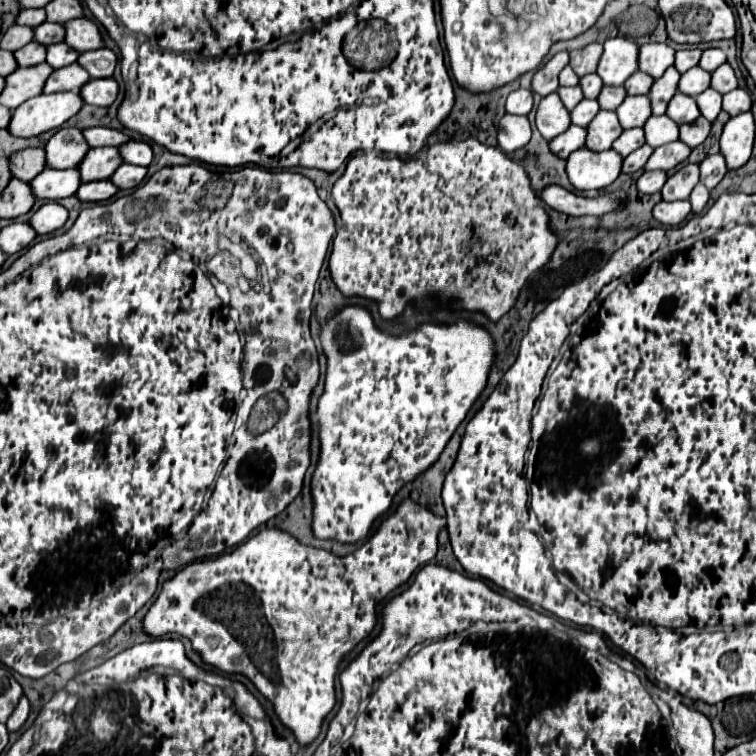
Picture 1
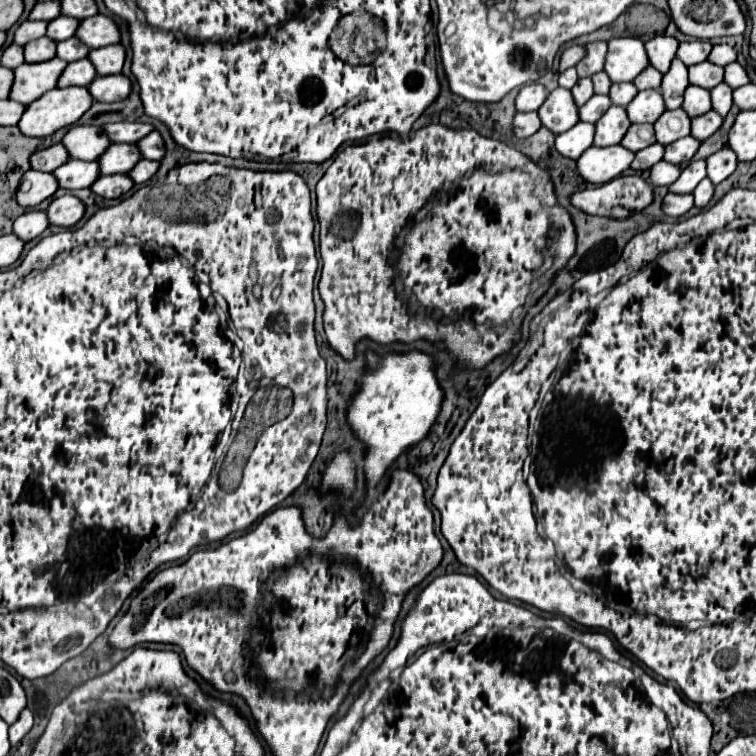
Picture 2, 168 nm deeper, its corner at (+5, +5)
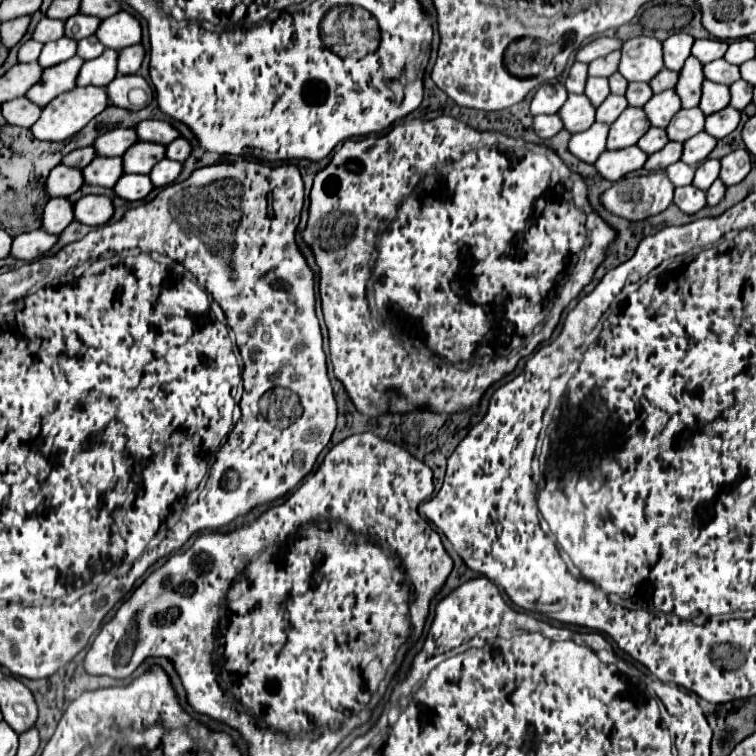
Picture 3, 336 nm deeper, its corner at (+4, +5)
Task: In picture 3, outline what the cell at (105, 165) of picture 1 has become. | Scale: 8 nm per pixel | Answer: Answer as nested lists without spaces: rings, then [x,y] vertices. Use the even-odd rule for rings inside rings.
[[[136,142],[136,146],[128,148],[124,154],[124,172],[134,174],[150,174],[152,166],[164,158],[164,146],[154,142]]]

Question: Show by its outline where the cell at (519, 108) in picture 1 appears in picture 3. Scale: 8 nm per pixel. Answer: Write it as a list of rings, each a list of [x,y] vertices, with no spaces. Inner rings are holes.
[[[542,84],[530,102],[530,114],[556,114],[566,102],[566,88],[562,84]]]

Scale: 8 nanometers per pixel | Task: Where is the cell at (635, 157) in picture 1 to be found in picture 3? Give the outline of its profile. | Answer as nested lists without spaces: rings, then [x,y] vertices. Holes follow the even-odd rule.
[[[668,142],[662,150],[654,152],[648,156],[646,164],[644,164],[644,170],[664,170],[666,166],[674,164],[676,160],[680,160],[680,154],[682,154],[682,144],[678,142]]]

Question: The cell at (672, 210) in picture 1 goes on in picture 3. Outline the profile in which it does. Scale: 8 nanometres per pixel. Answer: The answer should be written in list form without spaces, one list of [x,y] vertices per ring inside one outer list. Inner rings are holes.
[[[682,186],[674,190],[674,204],[684,214],[696,214],[700,208],[706,206],[706,192],[694,188],[694,186]]]

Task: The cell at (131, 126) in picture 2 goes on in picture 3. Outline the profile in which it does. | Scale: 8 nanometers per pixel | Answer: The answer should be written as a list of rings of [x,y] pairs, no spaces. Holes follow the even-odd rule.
[[[142,120],[134,126],[138,140],[146,142],[158,142],[158,144],[170,144],[174,138],[178,138],[178,132],[166,122],[166,120]]]

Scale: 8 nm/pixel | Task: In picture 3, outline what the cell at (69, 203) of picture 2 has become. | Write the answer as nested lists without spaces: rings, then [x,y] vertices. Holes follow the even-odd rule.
[[[82,196],[78,202],[74,202],[74,220],[88,226],[106,224],[112,214],[114,206],[108,196]]]

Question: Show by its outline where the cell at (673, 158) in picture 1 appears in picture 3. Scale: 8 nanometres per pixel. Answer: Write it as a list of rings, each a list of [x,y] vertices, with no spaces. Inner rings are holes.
[[[698,132],[696,136],[692,136],[690,140],[684,142],[684,150],[682,150],[682,162],[684,164],[690,164],[690,166],[696,166],[700,162],[704,162],[708,158],[708,154],[714,150],[716,146],[716,138],[708,136],[706,132]]]

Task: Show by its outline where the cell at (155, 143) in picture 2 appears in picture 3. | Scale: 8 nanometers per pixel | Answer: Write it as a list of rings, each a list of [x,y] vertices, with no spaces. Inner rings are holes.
[[[176,138],[172,140],[172,144],[166,146],[166,158],[168,160],[178,160],[178,162],[184,162],[190,154],[190,144],[184,140],[184,138]]]

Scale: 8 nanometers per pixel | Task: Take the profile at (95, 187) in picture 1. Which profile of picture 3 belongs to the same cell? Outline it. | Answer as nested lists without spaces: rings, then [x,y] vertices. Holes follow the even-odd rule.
[[[124,174],[120,176],[120,180],[114,184],[114,194],[124,198],[124,200],[142,200],[150,190],[152,190],[152,182],[148,176],[140,176],[140,174]]]

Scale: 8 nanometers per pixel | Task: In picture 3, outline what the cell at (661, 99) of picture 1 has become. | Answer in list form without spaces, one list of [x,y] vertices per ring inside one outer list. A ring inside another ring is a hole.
[[[690,56],[684,62],[684,68],[680,70],[680,80],[676,84],[676,94],[680,96],[682,108],[694,108],[700,102],[700,86],[702,86],[704,74],[702,74],[702,64]]]

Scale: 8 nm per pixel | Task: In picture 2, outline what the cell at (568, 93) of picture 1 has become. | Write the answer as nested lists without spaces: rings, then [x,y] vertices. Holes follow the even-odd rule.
[[[581,78],[575,86],[573,86],[573,98],[577,106],[583,106],[591,96],[593,96],[593,82],[591,78]]]

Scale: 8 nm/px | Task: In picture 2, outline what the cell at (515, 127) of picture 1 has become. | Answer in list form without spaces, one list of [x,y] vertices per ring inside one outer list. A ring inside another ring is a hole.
[[[525,112],[525,114],[515,114],[515,136],[517,138],[529,138],[533,136],[543,124],[537,112]]]

